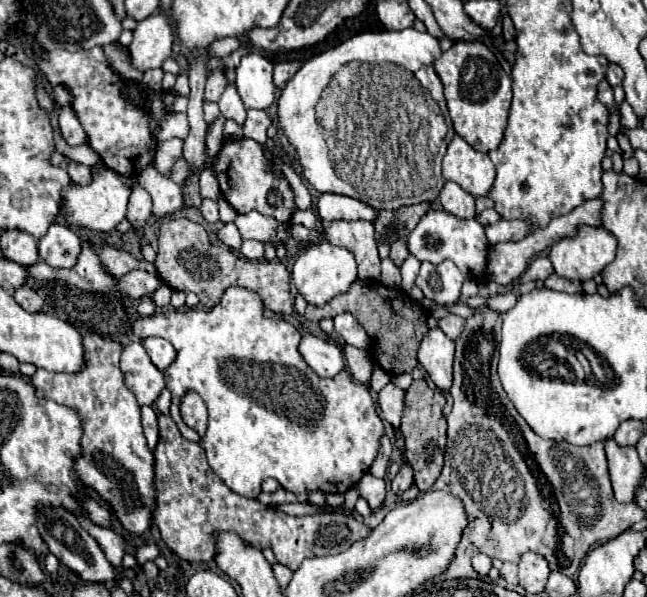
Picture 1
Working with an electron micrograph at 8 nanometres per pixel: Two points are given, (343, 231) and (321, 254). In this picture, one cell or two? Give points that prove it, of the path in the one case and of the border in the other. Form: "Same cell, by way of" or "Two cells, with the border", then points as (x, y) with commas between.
Two cells, with the border (320, 240), (349, 249), (349, 252), (353, 253), (357, 263), (358, 279)

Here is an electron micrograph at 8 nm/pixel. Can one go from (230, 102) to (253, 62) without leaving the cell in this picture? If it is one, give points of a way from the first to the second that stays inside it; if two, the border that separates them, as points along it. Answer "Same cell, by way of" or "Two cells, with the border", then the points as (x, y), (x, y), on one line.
Two cells, with the border (232, 81), (235, 83), (237, 92), (239, 93), (239, 96), (241, 97), (241, 100), (243, 101), (246, 110)

